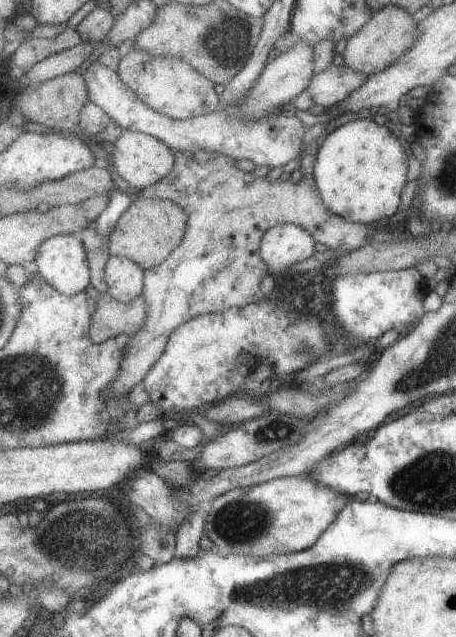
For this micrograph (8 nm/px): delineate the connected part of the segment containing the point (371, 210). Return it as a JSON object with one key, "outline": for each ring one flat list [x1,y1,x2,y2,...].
{"outline":[[370,117,339,126,325,136,313,165,326,207,350,222,374,225,385,221,398,209,400,191,407,183,408,155,405,145]]}

